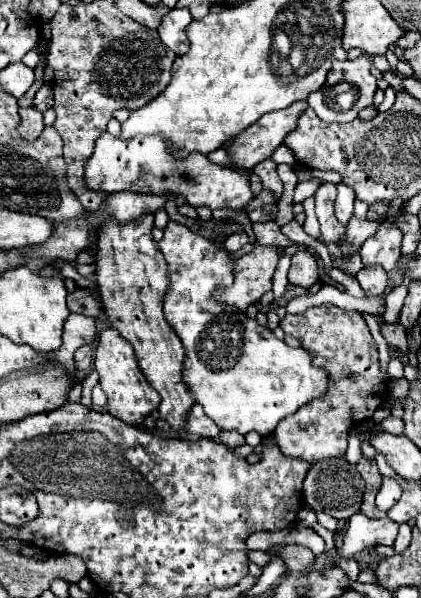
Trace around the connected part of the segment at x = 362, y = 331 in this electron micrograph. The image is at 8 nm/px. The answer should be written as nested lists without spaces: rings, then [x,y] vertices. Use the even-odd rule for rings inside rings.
[[[331,304],[315,306],[305,314],[285,314],[279,324],[285,334],[301,340],[301,346],[315,354],[317,366],[329,372],[329,390],[323,398],[313,400],[299,408],[293,416],[285,418],[279,428],[275,428],[275,438],[279,450],[285,456],[301,458],[309,464],[327,458],[345,456],[347,434],[357,424],[357,420],[371,418],[375,408],[385,404],[385,378],[379,368],[379,356],[375,340],[359,312],[349,312]]]

